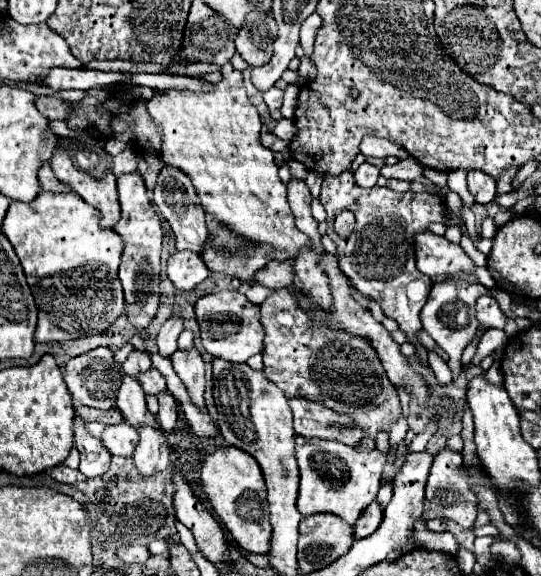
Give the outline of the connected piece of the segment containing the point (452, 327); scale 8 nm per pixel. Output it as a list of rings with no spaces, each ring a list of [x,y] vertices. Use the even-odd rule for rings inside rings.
[[[463,279],[437,281],[431,287],[431,293],[429,293],[425,307],[421,309],[421,325],[435,339],[435,343],[449,355],[449,367],[453,371],[453,377],[459,375],[461,353],[463,353],[463,349],[467,347],[467,343],[471,341],[471,337],[475,335],[475,329],[477,329],[475,301],[484,294],[493,297],[493,291],[489,291],[487,287],[479,285],[479,283],[469,283],[469,281],[463,281]]]

